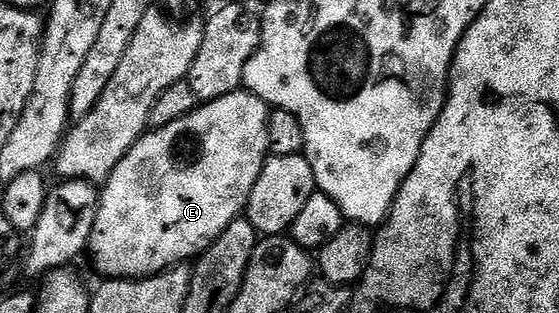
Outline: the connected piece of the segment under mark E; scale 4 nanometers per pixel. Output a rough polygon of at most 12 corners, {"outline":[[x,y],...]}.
{"outline":[[252,92],[152,128],[99,192],[100,277],[194,261],[267,159]]}

